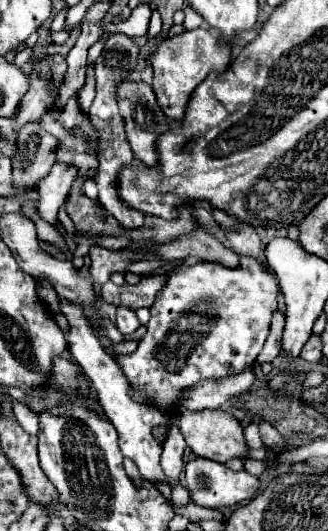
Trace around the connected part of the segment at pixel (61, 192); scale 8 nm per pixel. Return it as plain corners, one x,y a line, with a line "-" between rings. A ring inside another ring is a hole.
57,161
49,175
39,181
39,215
55,223
57,221
57,211
63,205
63,201
69,197
69,189
73,187
73,181
77,177
77,167
75,165
65,165
63,161

